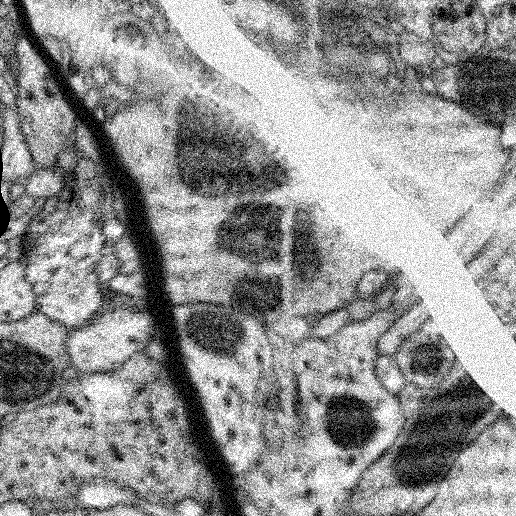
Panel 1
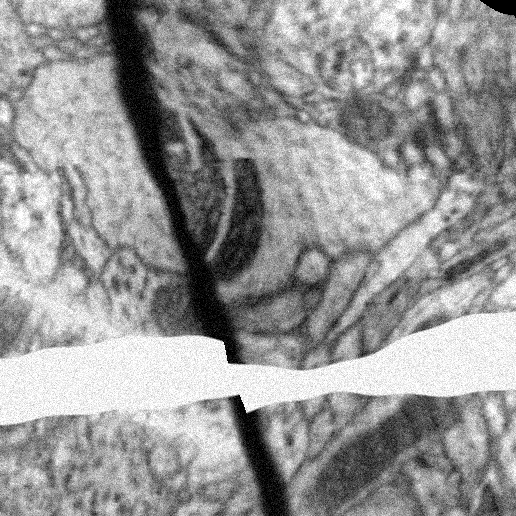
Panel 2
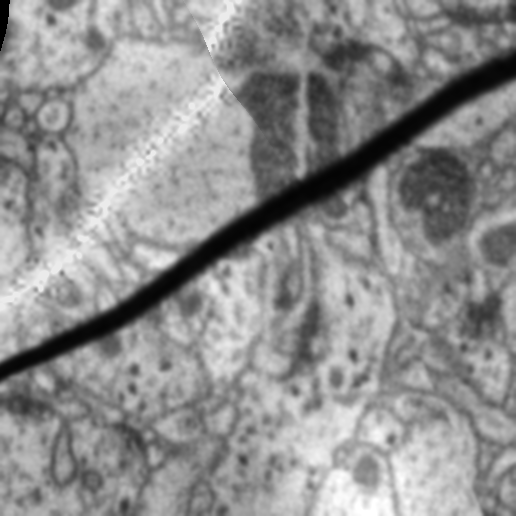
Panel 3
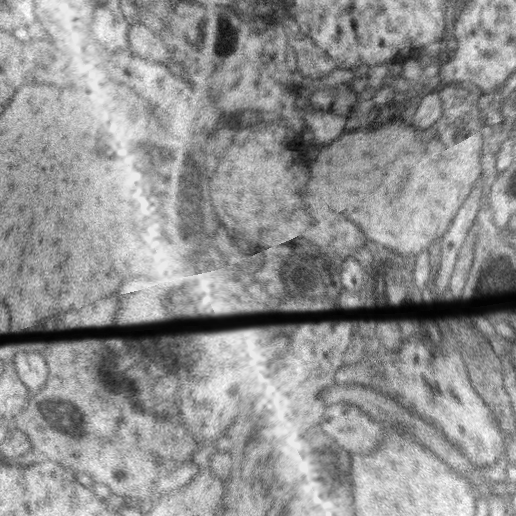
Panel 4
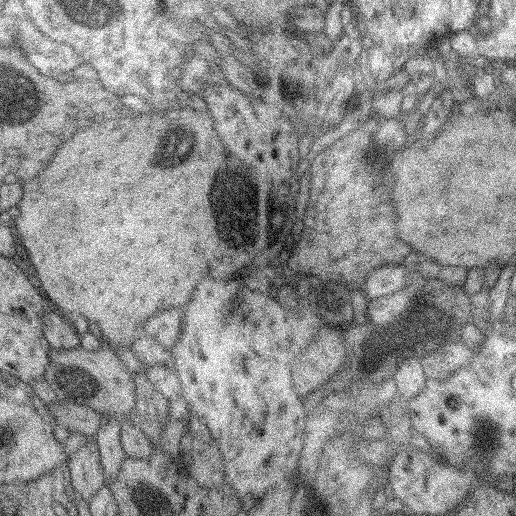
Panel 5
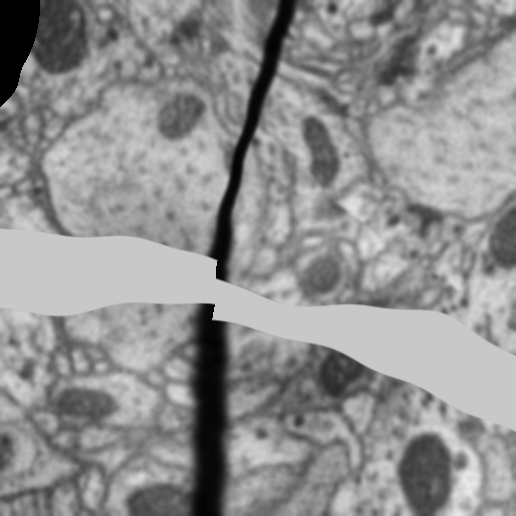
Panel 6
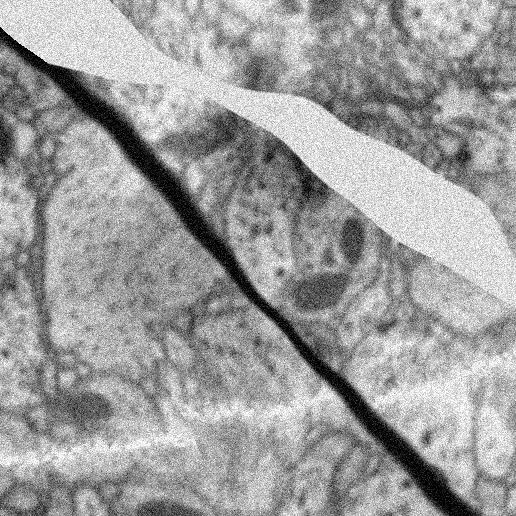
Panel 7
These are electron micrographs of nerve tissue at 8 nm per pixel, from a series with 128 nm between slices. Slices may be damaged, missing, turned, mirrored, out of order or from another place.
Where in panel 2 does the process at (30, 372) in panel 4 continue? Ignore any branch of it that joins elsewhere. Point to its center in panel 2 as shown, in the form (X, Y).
(31, 182)

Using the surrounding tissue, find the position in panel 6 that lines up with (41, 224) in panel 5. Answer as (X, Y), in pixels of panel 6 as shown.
(60, 167)

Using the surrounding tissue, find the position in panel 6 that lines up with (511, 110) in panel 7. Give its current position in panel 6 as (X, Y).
(428, 45)

